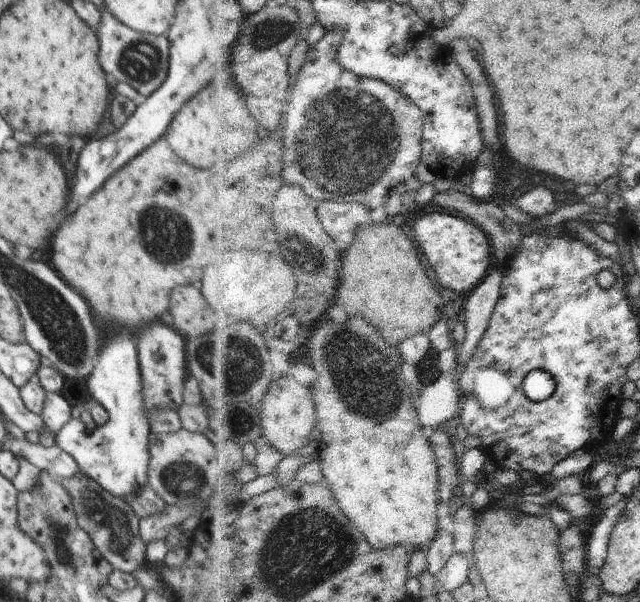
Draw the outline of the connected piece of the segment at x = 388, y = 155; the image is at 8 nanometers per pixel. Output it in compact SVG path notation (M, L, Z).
M326 29L326 34L318 43L310 47L308 57L306 59L306 65L302 69L302 73L298 75L295 83L292 85L293 94L292 101L289 101L287 112L285 115L285 141L286 148L284 153L283 177L286 185L302 185L302 189L307 193L316 203L322 200L339 201L339 202L360 202L372 209L378 209L378 207L384 207L387 210L388 215L405 215L416 216L420 214L420 197L421 189L425 184L420 181L418 177L418 167L422 165L424 151L425 151L425 115L421 107L418 107L417 103L412 101L412 97L404 95L400 89L392 87L390 83L382 81L382 79L374 79L374 77L366 78L360 77L358 73L350 71L350 69L344 69L338 55L340 55L340 48L342 47L344 37L346 37L346 31L344 29Z

